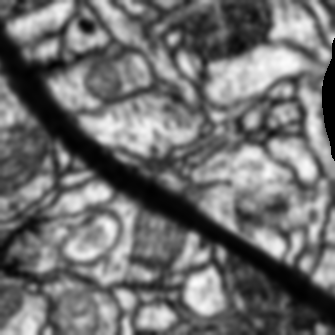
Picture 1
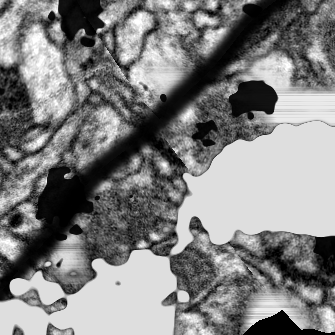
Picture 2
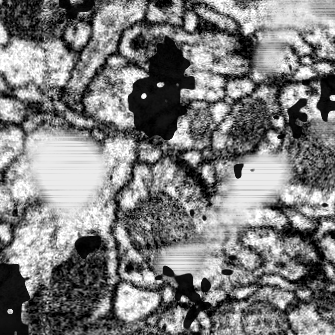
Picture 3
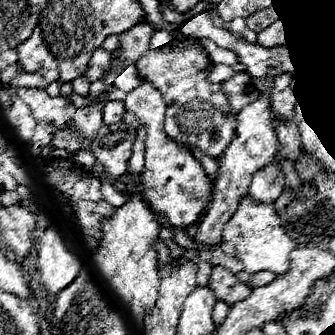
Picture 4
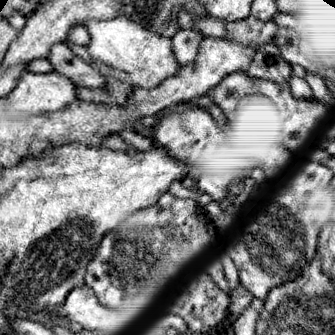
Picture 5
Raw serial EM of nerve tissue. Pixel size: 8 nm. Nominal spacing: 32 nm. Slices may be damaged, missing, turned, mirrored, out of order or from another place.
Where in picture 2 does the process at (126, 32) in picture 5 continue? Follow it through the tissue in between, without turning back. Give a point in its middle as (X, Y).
(44, 71)

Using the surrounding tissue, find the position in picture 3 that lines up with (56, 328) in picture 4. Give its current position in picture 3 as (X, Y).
(76, 327)

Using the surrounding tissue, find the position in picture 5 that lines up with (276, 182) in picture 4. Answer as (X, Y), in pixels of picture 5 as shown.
(186, 37)

